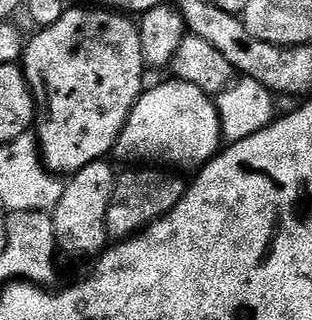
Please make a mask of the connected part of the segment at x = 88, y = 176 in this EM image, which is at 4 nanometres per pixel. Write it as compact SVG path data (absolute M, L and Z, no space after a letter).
M108 161L86 165L78 174L65 182L62 201L51 212L54 221L56 246L68 255L92 255L96 257L109 246L106 229L106 209L110 209L110 197L114 193L117 172L112 171Z

